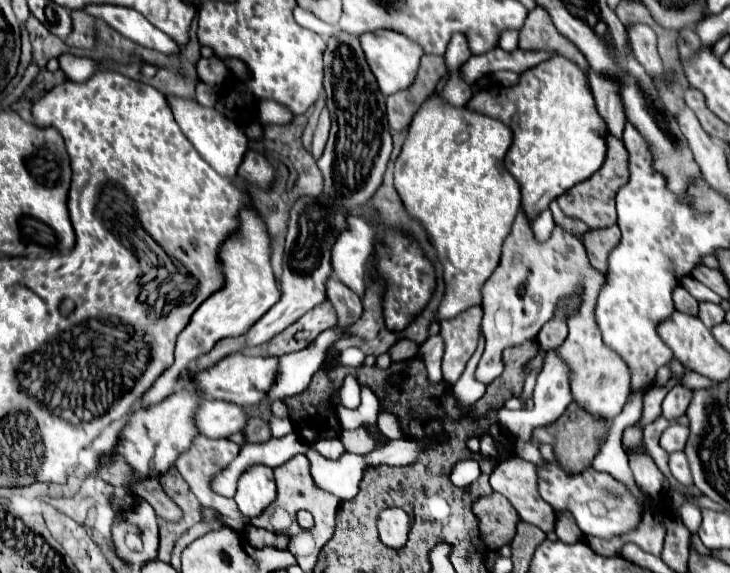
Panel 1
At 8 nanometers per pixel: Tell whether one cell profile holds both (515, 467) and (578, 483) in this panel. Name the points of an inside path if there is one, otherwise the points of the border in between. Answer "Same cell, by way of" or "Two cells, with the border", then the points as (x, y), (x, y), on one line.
Two cells, with the border (513, 453), (522, 458), (522, 460), (531, 462), (536, 467), (538, 492), (557, 513)

